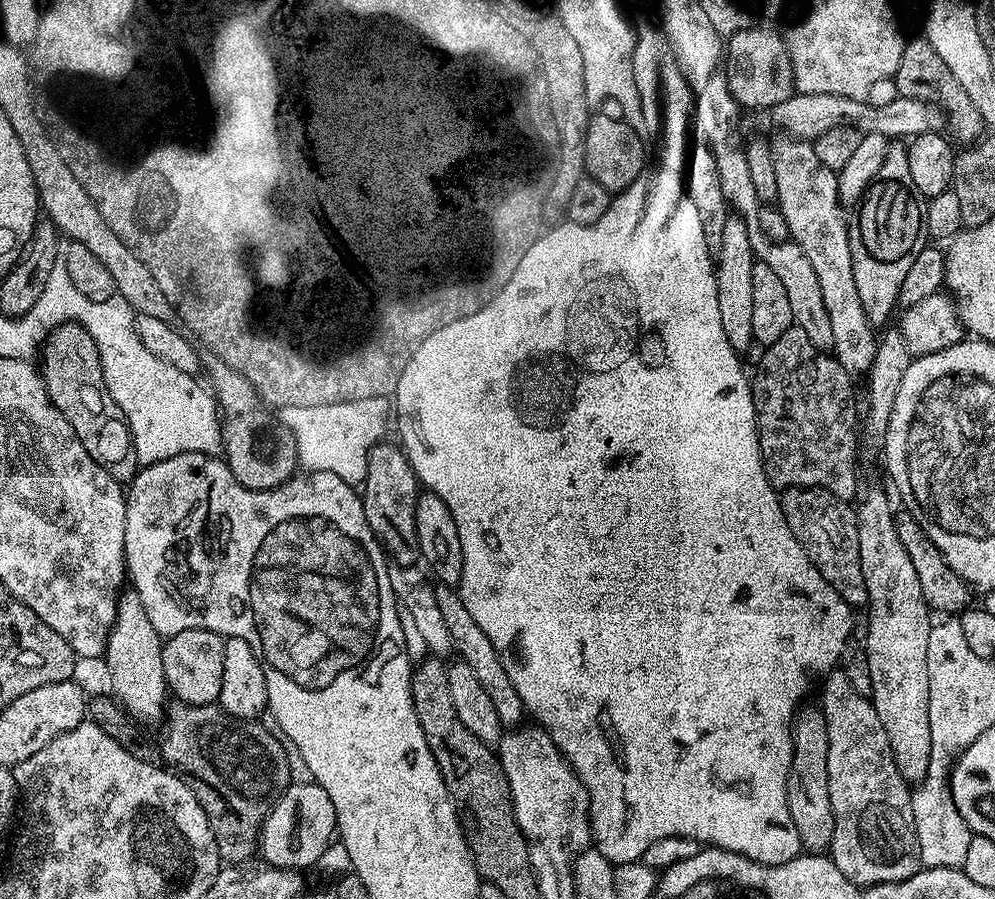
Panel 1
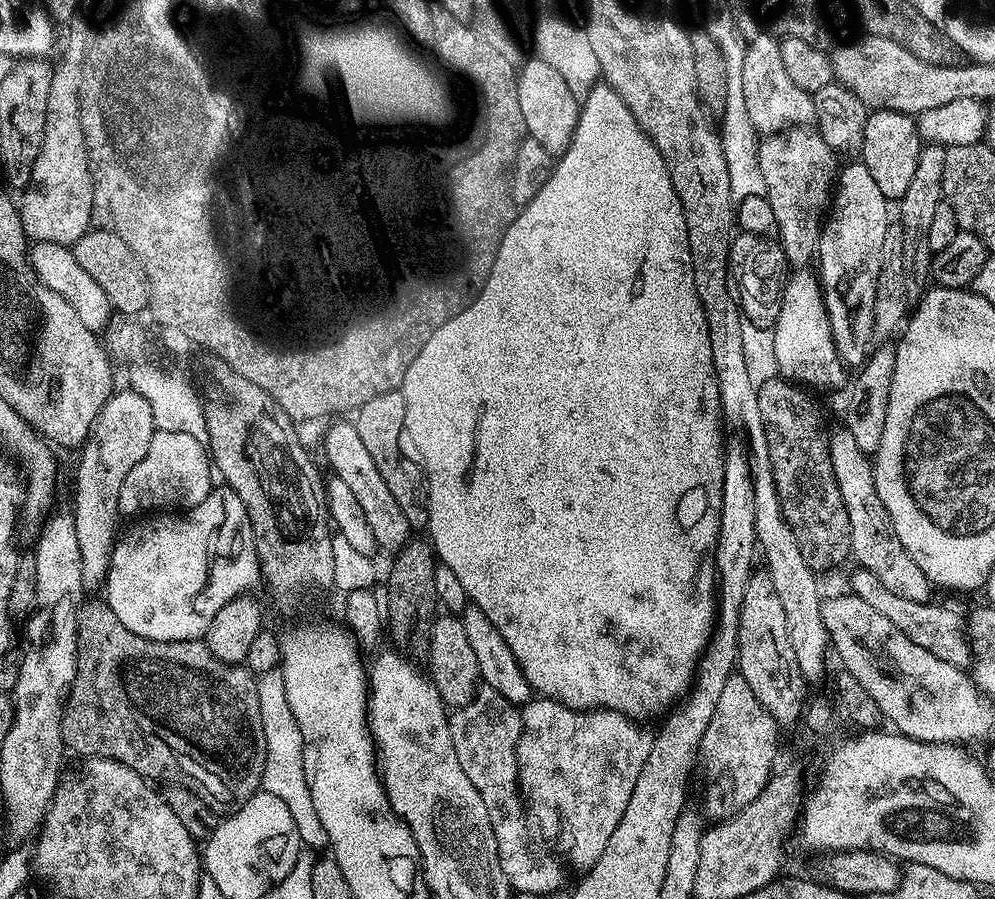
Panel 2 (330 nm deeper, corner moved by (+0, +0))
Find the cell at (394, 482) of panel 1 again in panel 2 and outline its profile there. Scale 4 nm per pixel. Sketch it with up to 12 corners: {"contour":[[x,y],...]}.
{"contour":[[404,393],[370,398],[354,423],[413,530],[428,526],[428,485],[400,445]]}

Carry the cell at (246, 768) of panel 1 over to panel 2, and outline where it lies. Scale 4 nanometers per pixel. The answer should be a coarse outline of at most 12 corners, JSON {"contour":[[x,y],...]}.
{"contour":[[76,612],[60,723],[231,814],[262,788],[257,677]]}

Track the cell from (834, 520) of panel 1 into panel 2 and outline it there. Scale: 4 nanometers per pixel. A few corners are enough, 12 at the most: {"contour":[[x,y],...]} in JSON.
{"contour":[[857,567],[851,595],[914,646],[964,670],[974,657],[963,615],[890,594]]}

